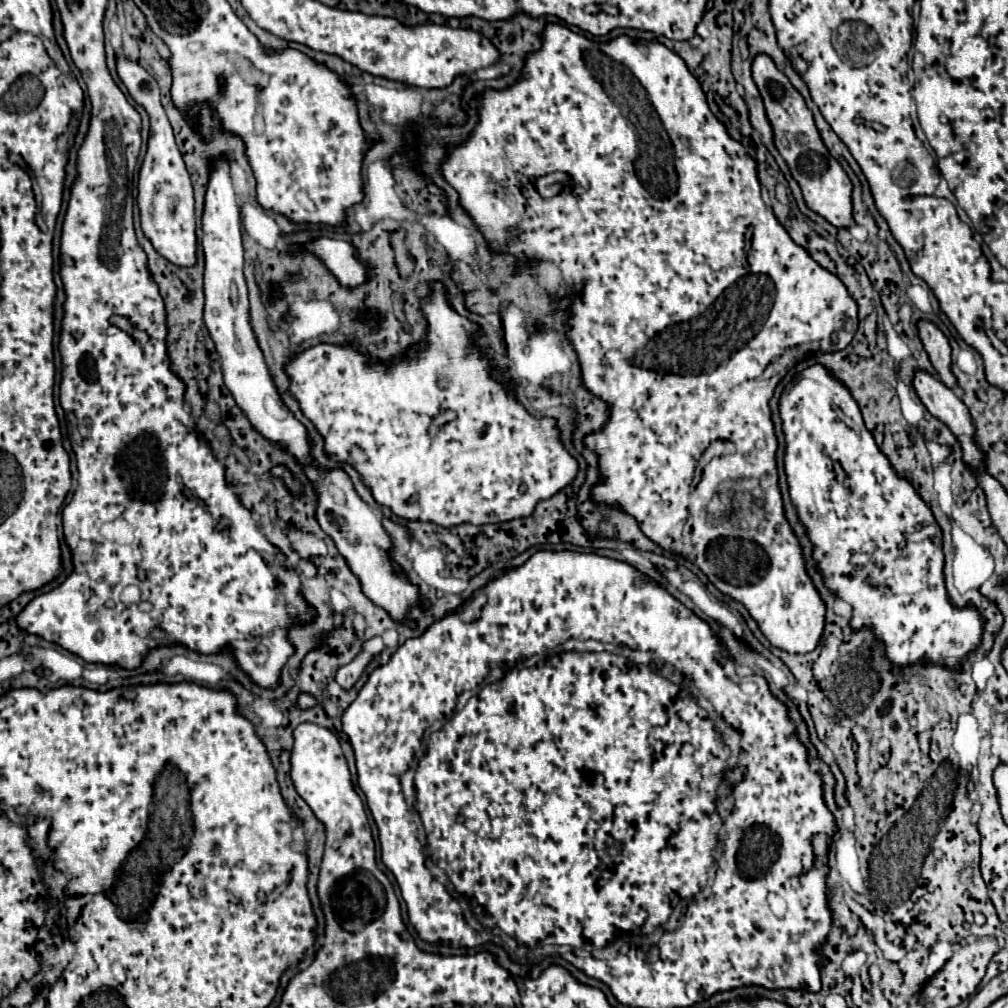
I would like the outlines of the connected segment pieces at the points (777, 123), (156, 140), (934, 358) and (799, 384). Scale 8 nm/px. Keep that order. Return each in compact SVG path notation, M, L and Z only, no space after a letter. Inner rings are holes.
M760 54L754 60L752 76L764 100L768 120L774 128L774 144L782 154L782 158L788 162L792 176L800 184L808 208L824 216L832 226L850 230L852 226L856 226L852 216L852 182L842 164L834 160L828 148L824 146L820 132L814 124L814 116L806 106L804 98L766 54Z
M118 58L118 76L126 84L130 96L144 106L150 116L150 142L148 152L140 168L138 180L138 208L144 236L152 242L156 252L176 266L196 264L196 216L190 174L184 166L182 154L174 142L172 126L160 102L160 88L156 80L138 64L126 58Z
M920 322L918 326L920 330L920 338L924 342L924 348L930 356L930 362L932 366L936 368L940 380L948 386L948 388L956 388L958 382L950 370L950 364L952 364L952 350L950 350L950 344L946 340L946 336L932 324L932 322Z
M814 364L806 370L802 370L802 374L798 374L798 378L794 378L794 382L790 384L788 392L784 388L784 392L780 394L780 418L782 418L782 432L784 432L784 438L786 438L786 450L784 450L784 472L786 472L786 478L788 478L788 488L790 488L790 498L792 498L792 504L796 508L796 514L800 518L800 522L804 524L806 528L806 534L808 534L808 540L812 542L812 558L814 558L814 564L816 564L816 570L820 572L826 588L840 600L852 604L852 618L850 618L850 628L854 632L862 630L862 628L868 628L872 630L872 634L876 636L878 642L884 644L884 654L886 658L890 660L892 664L892 670L898 672L900 668L904 666L912 666L920 660L924 660L924 664L942 664L946 666L948 670L960 670L960 660L964 660L972 650L976 650L976 646L980 644L982 640L982 632L984 632L984 618L980 616L980 612L976 610L976 606L964 606L964 608L958 608L954 606L950 600L948 600L948 594L946 594L946 586L944 586L944 552L942 552L942 544L940 540L934 542L934 538L926 538L922 542L910 542L910 544L904 544L906 548L900 548L902 542L904 542L904 534L908 532L914 532L918 530L920 522L924 520L930 520L934 522L934 516L932 516L932 510L928 508L928 504L918 496L918 492L914 490L914 486L900 478L896 474L896 470L892 468L890 460L880 452L872 432L866 428L864 424L864 418L862 418L862 412L860 412L860 406L858 402L852 398L848 386L844 382L840 382L826 366L822 364ZM840 462L840 466L846 470L846 482L840 484L836 480L836 474L834 474L834 464ZM868 550L876 550L870 558L870 564L866 566L856 566L850 562L852 554L854 552L868 552Z

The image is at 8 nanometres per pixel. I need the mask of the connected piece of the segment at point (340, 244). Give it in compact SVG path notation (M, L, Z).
M318 238L306 244L306 248L324 260L342 286L358 286L368 278L368 270L364 270L364 266L360 266L354 258L354 248L350 242Z

